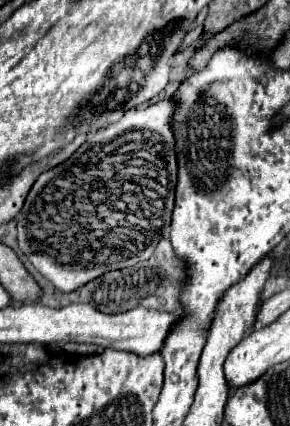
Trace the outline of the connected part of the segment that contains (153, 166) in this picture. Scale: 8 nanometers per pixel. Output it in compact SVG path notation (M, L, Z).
M160 101L148 109L128 111L118 123L94 133L70 159L44 171L32 185L18 215L18 245L28 261L60 291L74 291L112 269L146 261L158 241L166 237L174 209L176 151L170 129L172 101Z

